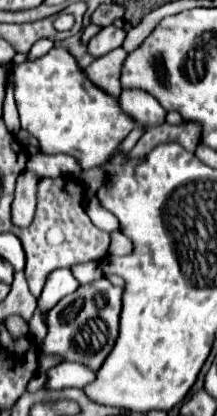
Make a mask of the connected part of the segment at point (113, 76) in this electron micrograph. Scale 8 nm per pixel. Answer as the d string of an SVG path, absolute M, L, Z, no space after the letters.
M118 47L114 51L110 51L108 55L96 59L88 69L86 69L86 75L100 87L104 89L106 93L118 97L120 91L122 91L122 85L120 85L120 71L122 71L122 61L128 57L128 53Z

